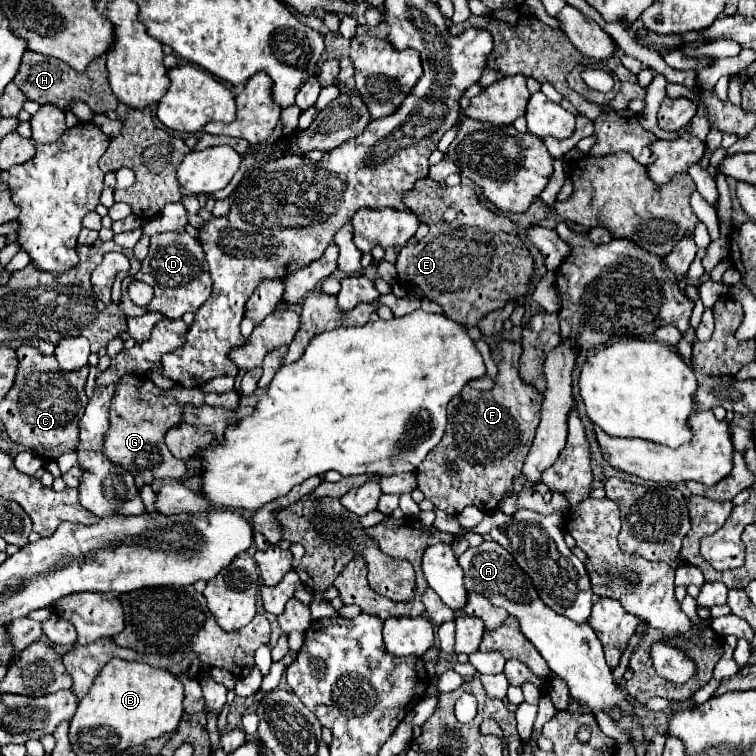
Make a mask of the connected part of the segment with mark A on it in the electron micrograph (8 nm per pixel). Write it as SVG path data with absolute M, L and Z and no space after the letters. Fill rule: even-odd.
M482 542L480 546L472 546L468 548L460 558L458 558L462 570L464 570L464 584L466 590L474 590L480 592L482 596L486 596L494 606L502 606L504 610L508 610L510 616L514 616L520 624L520 632L534 644L534 648L540 652L540 656L546 660L546 664L550 666L550 670L564 678L570 694L584 702L586 706L590 706L590 710L598 712L598 710L608 710L612 706L620 706L622 708L622 720L620 720L620 728L628 730L632 736L632 742L644 742L644 732L642 732L642 724L638 718L634 718L630 714L632 706L626 700L626 692L614 684L612 678L612 670L608 668L606 660L604 660L604 650L602 644L598 640L598 636L594 634L594 630L582 622L576 624L570 618L556 614L552 608L548 608L538 592L534 590L530 576L526 576L526 572L514 562L514 558L510 556L510 552L506 552L502 546L498 546L496 542Z

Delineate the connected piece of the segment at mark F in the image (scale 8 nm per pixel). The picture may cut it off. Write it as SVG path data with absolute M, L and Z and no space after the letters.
M502 340L490 346L490 350L498 366L494 388L478 392L464 386L464 390L450 400L446 432L440 444L426 456L426 462L416 470L418 490L422 490L436 508L452 516L460 514L466 506L476 506L482 512L496 510L504 492L512 488L514 478L520 474L540 422L544 398L518 376L518 360L522 354L520 342Z

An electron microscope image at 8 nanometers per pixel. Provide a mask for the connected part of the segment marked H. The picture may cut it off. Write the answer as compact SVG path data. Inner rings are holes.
M26 52L22 56L22 64L20 64L20 70L14 78L14 84L24 92L24 96L28 100L34 100L38 104L54 104L64 112L70 110L70 104L74 100L86 102L96 114L116 110L116 106L118 106L118 98L114 96L114 92L110 90L110 84L108 84L108 70L106 70L104 56L98 56L84 72L76 72L74 68L70 68L62 60L34 54L34 52Z

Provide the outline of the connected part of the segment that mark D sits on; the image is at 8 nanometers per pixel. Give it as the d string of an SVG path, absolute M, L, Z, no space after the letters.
M162 232L154 234L150 242L150 252L142 260L142 268L136 274L136 280L142 280L154 288L154 298L148 306L136 306L128 296L128 278L122 284L122 310L126 316L142 316L148 310L156 310L166 318L182 318L186 312L196 312L212 292L212 278L204 260L204 250L200 242L184 232Z

